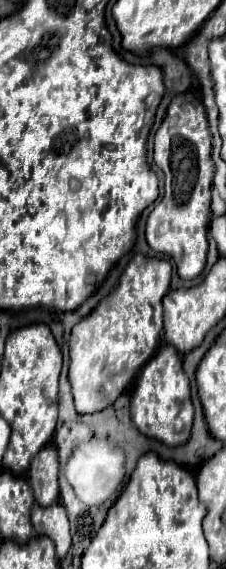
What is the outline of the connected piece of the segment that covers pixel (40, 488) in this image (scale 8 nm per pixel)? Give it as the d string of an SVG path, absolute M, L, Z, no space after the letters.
M53 445L35 455L27 475L39 505L53 505L59 499L59 455Z

